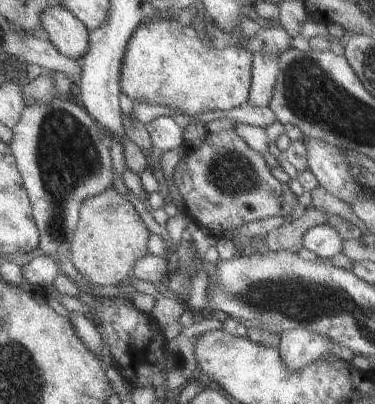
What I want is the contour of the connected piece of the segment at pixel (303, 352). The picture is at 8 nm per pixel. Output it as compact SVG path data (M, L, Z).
M302 329L286 330L286 332L279 334L276 348L280 354L282 366L286 370L304 368L306 364L314 362L326 352L334 354L336 358L342 361L349 361L355 355L346 348L332 344L330 340L326 340L324 336L320 336L316 332Z

